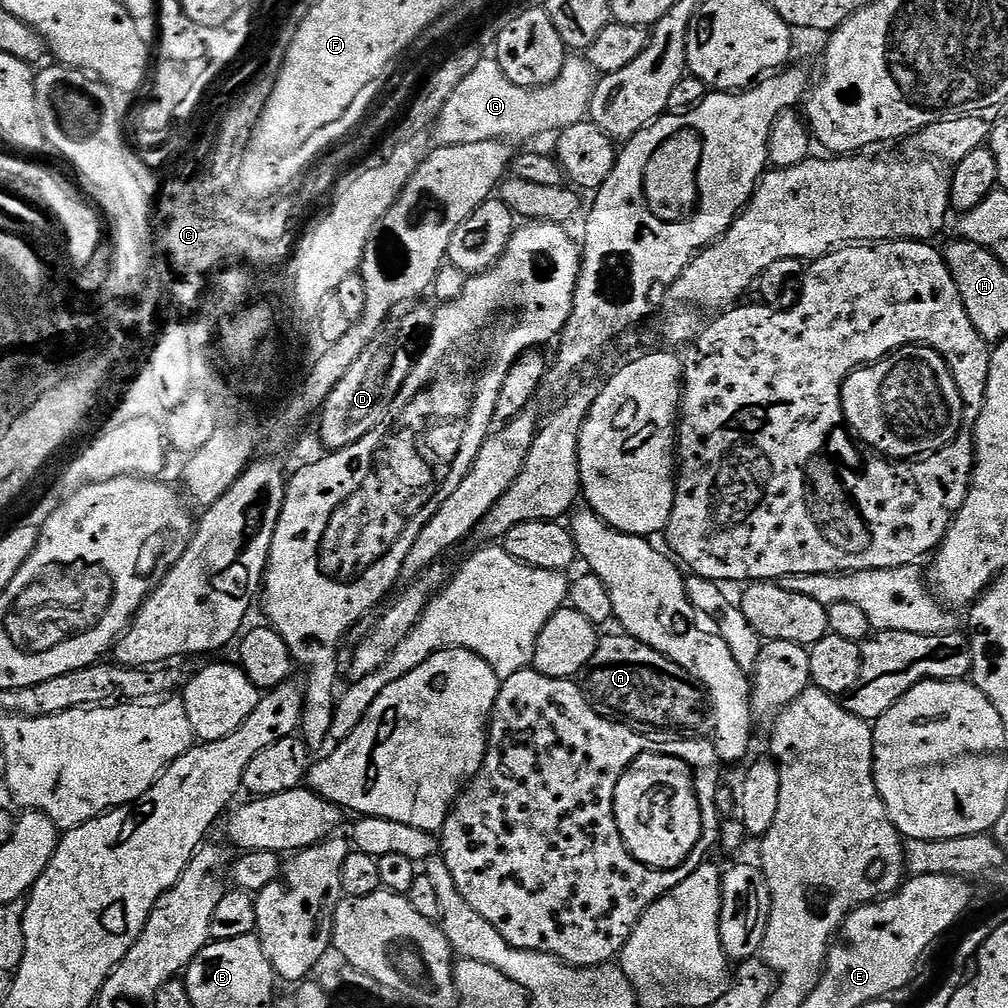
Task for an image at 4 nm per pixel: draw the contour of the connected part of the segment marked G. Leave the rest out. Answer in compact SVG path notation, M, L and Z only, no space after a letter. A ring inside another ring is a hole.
M482 58L458 90L450 94L446 106L442 106L440 117L434 125L437 145L469 144L487 140L532 140L535 136L555 133L561 128L574 126L589 115L592 95L598 83L597 73L592 71L587 59L565 59L562 74L554 82L541 88L514 86L498 66L495 58Z

